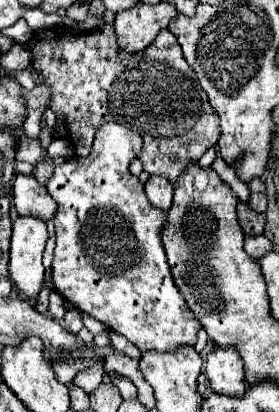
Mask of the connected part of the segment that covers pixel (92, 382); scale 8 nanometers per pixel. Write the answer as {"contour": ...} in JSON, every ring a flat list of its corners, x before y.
{"contour":[[95,363,91,369,87,369,85,373,77,373,77,387,85,389,85,393,91,393,93,389,97,389,97,385,101,385,101,377,103,377,103,365]]}

